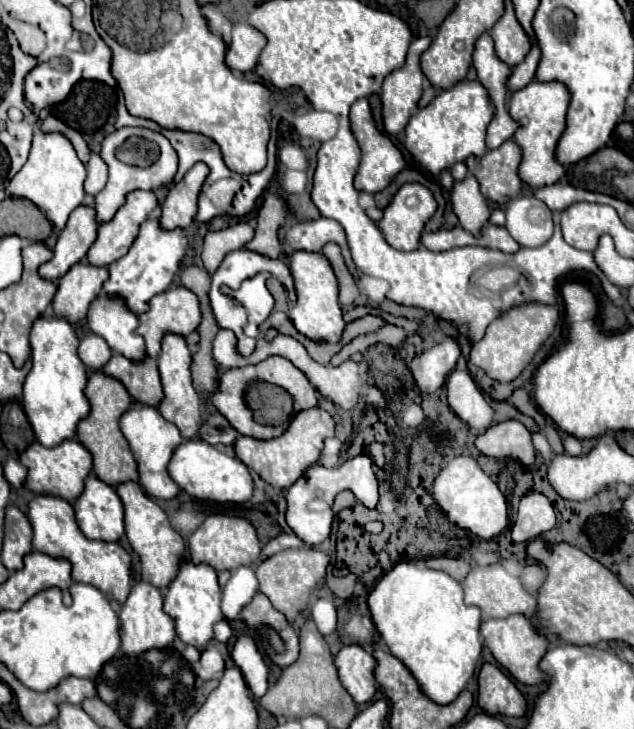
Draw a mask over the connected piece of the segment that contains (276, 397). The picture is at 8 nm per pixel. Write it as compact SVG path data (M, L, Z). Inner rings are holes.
M252 384L250 386L250 400L260 408L264 404L264 416L260 414L258 420L262 424L284 424L292 416L292 398L282 388L270 384Z

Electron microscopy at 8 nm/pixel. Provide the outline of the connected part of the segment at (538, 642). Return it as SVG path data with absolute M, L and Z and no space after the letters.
M508 616L508 618L490 618L484 620L480 626L480 634L484 636L486 646L492 650L492 656L496 658L496 662L506 668L518 682L522 684L540 684L544 682L546 674L538 668L542 656L546 654L548 648L548 638L542 636L532 622L526 616Z

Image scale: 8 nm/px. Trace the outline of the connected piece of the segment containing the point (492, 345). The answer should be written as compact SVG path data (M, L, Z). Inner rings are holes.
M526 302L508 308L504 314L500 314L486 330L486 336L472 344L470 362L478 368L482 368L490 378L498 382L512 382L532 360L532 356L538 352L542 342L552 334L556 320L558 320L558 308L538 302Z

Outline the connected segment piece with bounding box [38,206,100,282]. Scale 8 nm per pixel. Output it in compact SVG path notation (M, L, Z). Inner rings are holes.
M78 206L70 214L66 228L58 236L58 242L54 246L54 258L38 268L40 276L46 280L52 280L52 282L58 280L60 276L64 276L76 262L80 262L86 256L88 248L96 240L98 226L100 224L96 220L94 208Z

